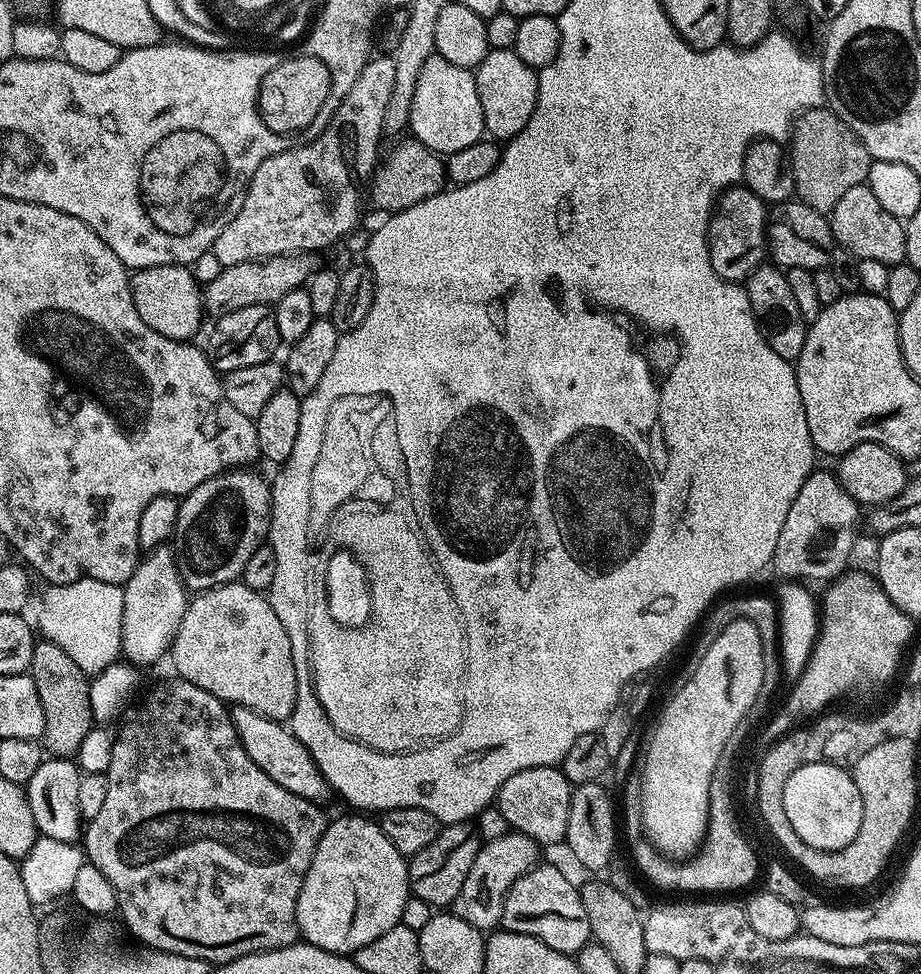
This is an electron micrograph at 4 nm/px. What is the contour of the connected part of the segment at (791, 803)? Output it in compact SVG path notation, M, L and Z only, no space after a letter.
M804 764L794 770L784 782L782 806L794 834L802 838L806 848L841 852L854 842L854 834L862 826L862 794L858 794L851 771L840 764Z

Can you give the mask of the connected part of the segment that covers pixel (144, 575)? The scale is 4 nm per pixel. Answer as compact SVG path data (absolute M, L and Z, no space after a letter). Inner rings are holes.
M171 547L153 548L136 565L124 589L122 616L123 659L133 666L156 664L169 655L172 639L178 634L178 626L188 609L189 589L184 587L178 574L176 554Z

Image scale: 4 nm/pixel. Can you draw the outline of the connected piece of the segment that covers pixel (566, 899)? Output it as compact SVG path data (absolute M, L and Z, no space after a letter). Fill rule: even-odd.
M541 862L522 874L510 886L504 903L504 913L500 919L503 931L526 934L546 942L550 950L575 957L576 953L592 940L590 918L586 918L586 909L582 906L579 887L560 868Z

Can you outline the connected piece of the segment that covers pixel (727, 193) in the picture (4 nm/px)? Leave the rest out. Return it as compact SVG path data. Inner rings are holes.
M747 186L724 189L708 222L708 253L714 270L723 280L747 281L765 263L768 250L769 209Z

